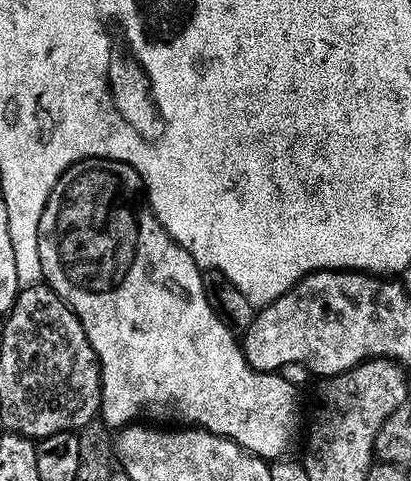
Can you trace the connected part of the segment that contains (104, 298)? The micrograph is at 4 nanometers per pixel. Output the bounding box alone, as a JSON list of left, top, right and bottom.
[40,159,297,461]

